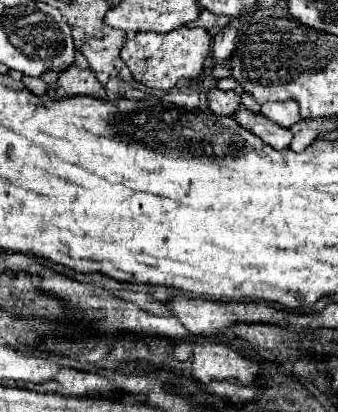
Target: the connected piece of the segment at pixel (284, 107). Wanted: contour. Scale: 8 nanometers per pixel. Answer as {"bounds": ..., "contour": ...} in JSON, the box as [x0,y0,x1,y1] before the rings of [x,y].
{"bounds":[260,101,300,127],"contour":[[[268,101],[262,105],[260,113],[272,123],[278,123],[280,127],[292,127],[296,121],[300,121],[298,103],[294,101],[276,101],[276,103]]]}

